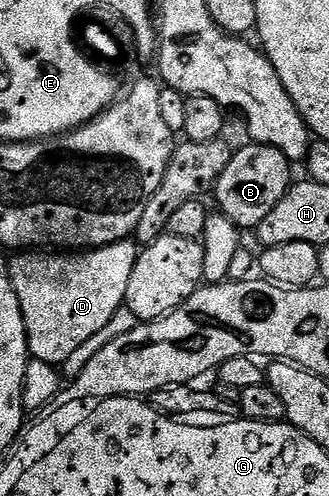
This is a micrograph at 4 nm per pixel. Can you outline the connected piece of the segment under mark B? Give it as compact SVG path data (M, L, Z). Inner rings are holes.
M249 143L246 149L238 148L233 154L231 163L227 163L227 171L219 175L215 186L216 208L225 216L230 217L242 231L253 231L263 219L275 208L275 203L283 199L289 189L291 163L283 151L270 145Z

